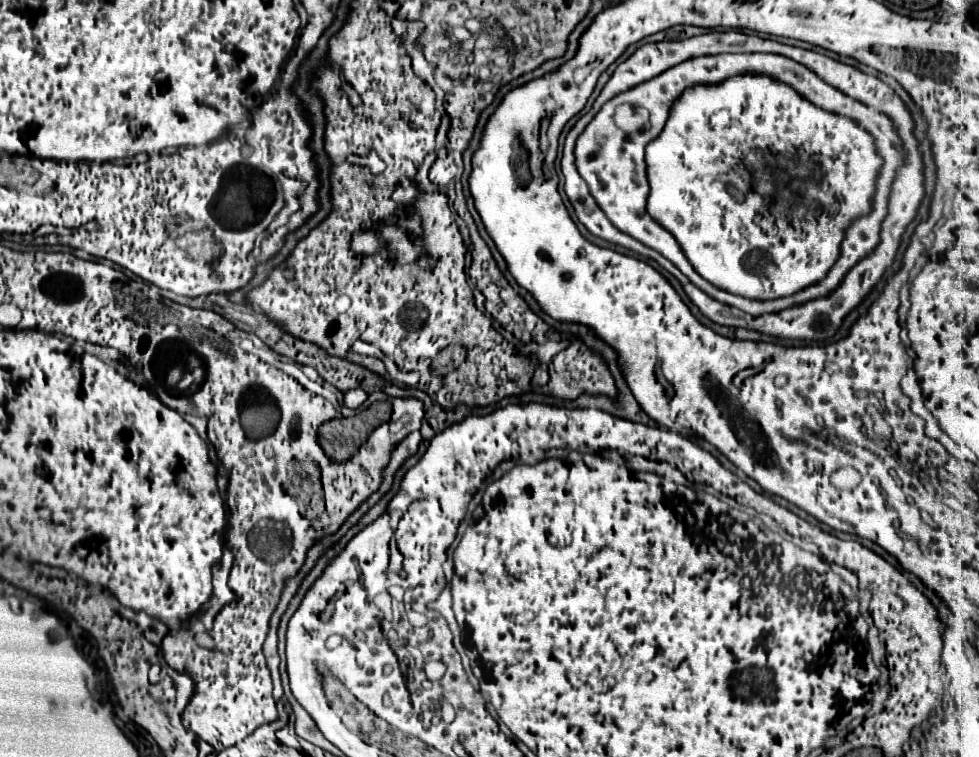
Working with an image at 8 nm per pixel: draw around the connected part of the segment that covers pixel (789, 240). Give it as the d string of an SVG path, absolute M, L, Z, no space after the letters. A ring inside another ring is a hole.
M734 76L722 84L694 86L688 88L680 96L680 100L674 102L662 134L646 148L650 182L648 212L656 222L660 222L668 232L674 234L688 260L692 262L694 270L722 290L734 294L740 294L742 290L744 294L740 296L754 300L770 300L794 294L810 284L816 284L836 262L840 238L845 236L846 228L858 216L870 210L870 202L876 189L875 181L883 162L876 152L873 137L847 117L824 111L800 100L804 98L798 96L792 88L768 76ZM868 144L872 144L872 194L866 186L866 174L858 166L858 160L868 154ZM762 149L769 149L769 154L756 156L752 165L748 165L746 157L751 152ZM791 158L795 164L818 162L826 176L822 174L822 178L818 178L818 184L805 178L800 186L803 190L800 192L798 189L797 196L791 199L787 193L784 195L778 192L776 195L776 191L773 191L773 201L790 210L786 218L784 214L772 214L768 208L770 204L752 191L752 187L760 180L760 173L764 173L764 164L775 159L781 165L783 161ZM728 184L734 184L735 188L744 192L745 201L742 204L736 204L730 198ZM815 199L823 206L823 212L816 218L812 213Z

